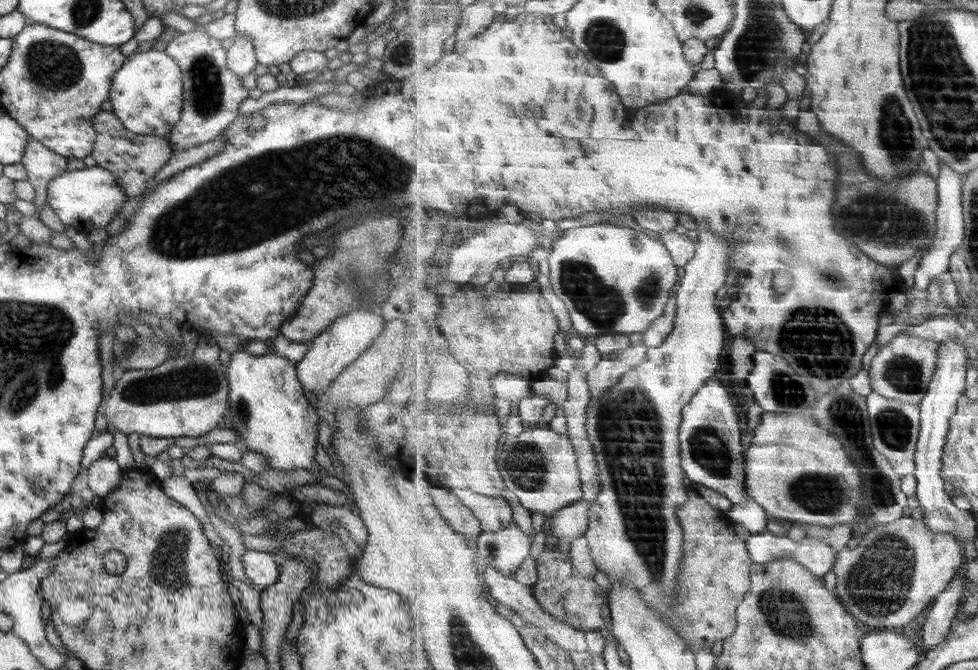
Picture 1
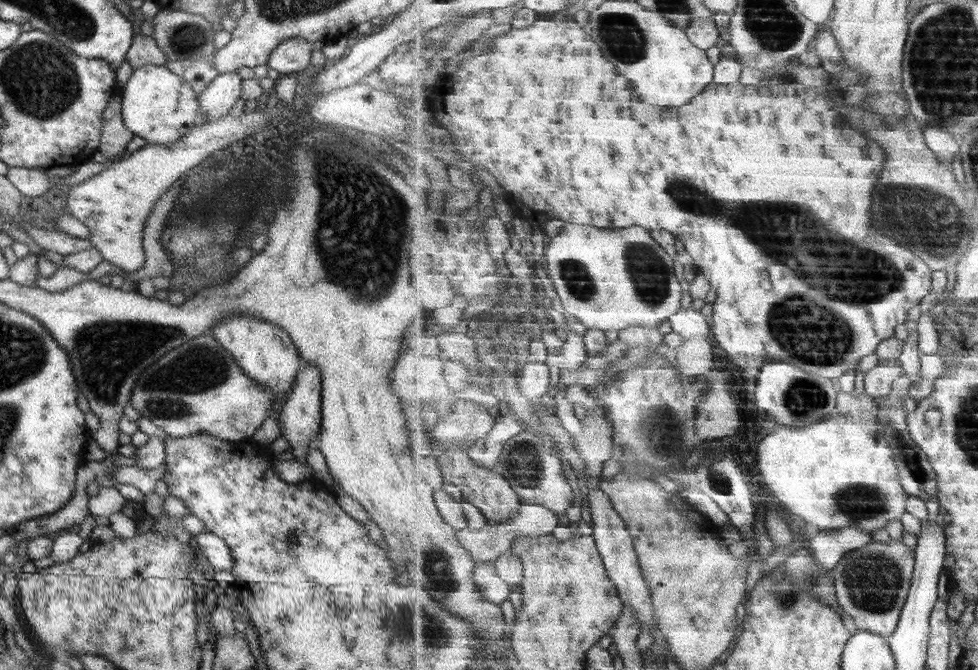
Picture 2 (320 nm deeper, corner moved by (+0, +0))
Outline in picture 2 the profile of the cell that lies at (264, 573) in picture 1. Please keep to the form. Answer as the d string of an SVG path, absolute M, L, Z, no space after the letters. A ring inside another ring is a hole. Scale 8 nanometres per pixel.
M207 531L200 532L195 535L195 544L197 544L194 547L195 552L203 554L214 571L231 570L233 561L231 561L230 550L217 535Z

